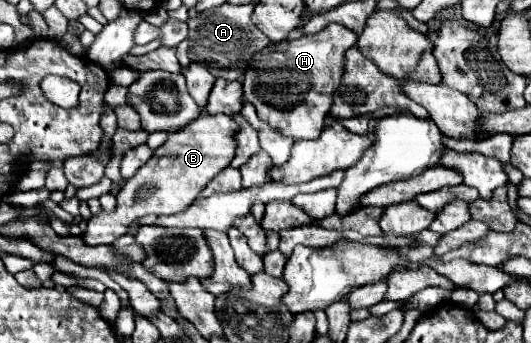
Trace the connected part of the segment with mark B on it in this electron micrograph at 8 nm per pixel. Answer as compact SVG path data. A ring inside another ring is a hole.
M201 113L181 131L169 133L169 139L153 151L153 157L125 181L117 193L117 209L113 213L101 211L89 219L83 241L87 245L109 245L125 235L129 225L143 215L175 215L185 211L207 187L207 183L231 165L237 149L235 129L239 129L239 125L235 125L229 115Z

